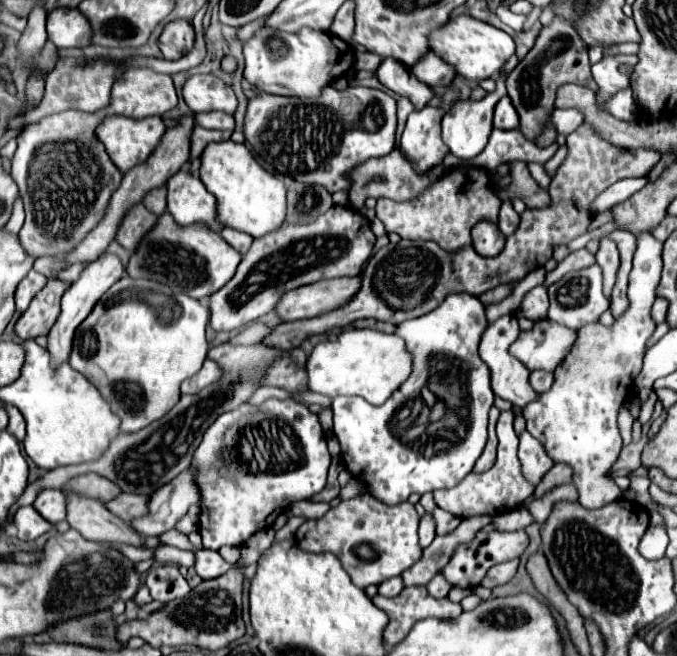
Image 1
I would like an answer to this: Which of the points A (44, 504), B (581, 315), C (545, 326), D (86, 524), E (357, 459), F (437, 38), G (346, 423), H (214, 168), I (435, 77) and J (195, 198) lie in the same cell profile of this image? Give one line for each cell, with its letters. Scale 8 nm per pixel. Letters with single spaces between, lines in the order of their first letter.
A
B
C
D
E G
F
H
I
J

